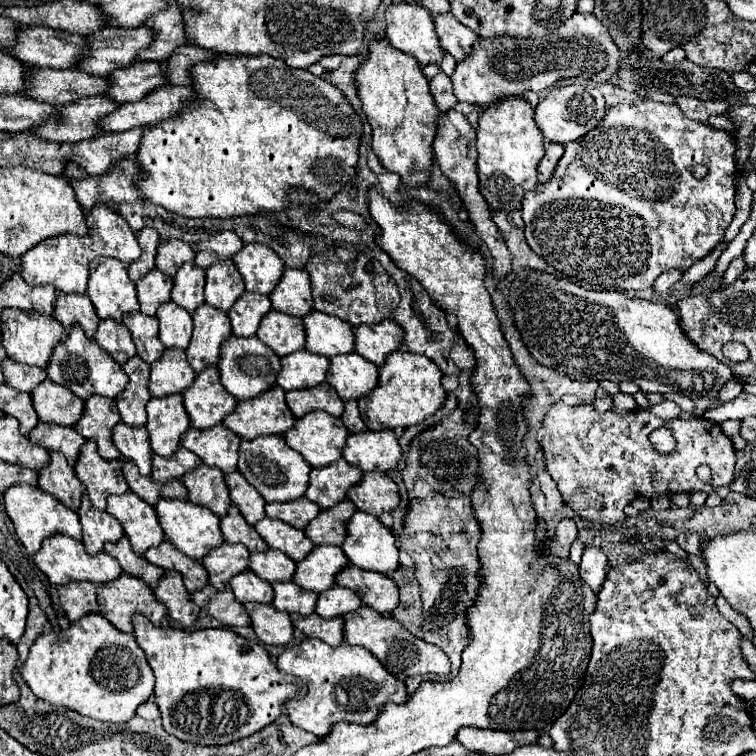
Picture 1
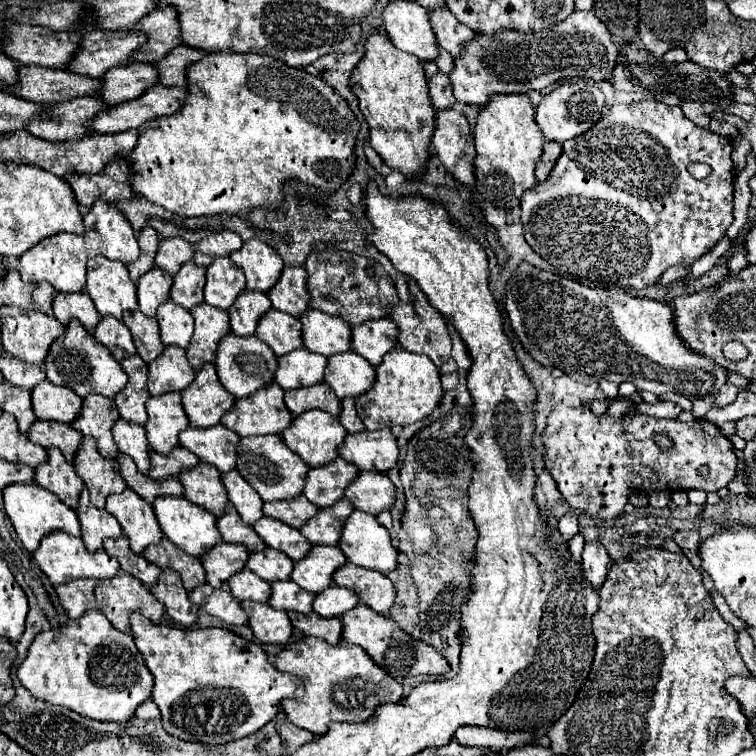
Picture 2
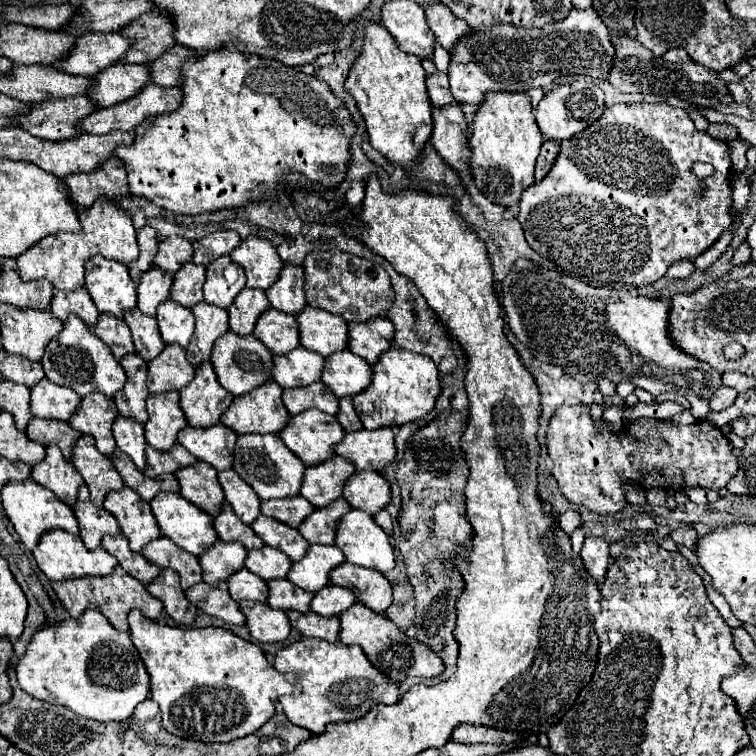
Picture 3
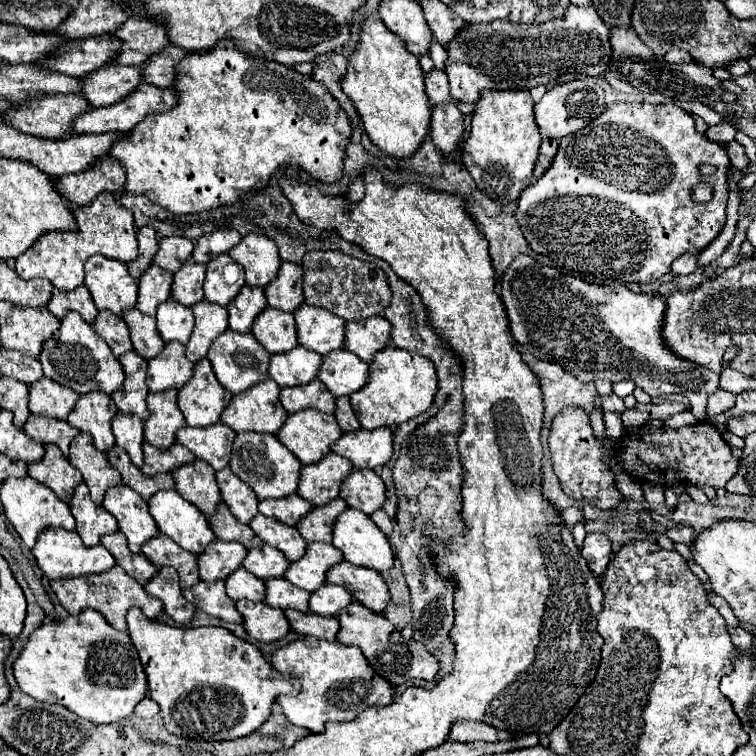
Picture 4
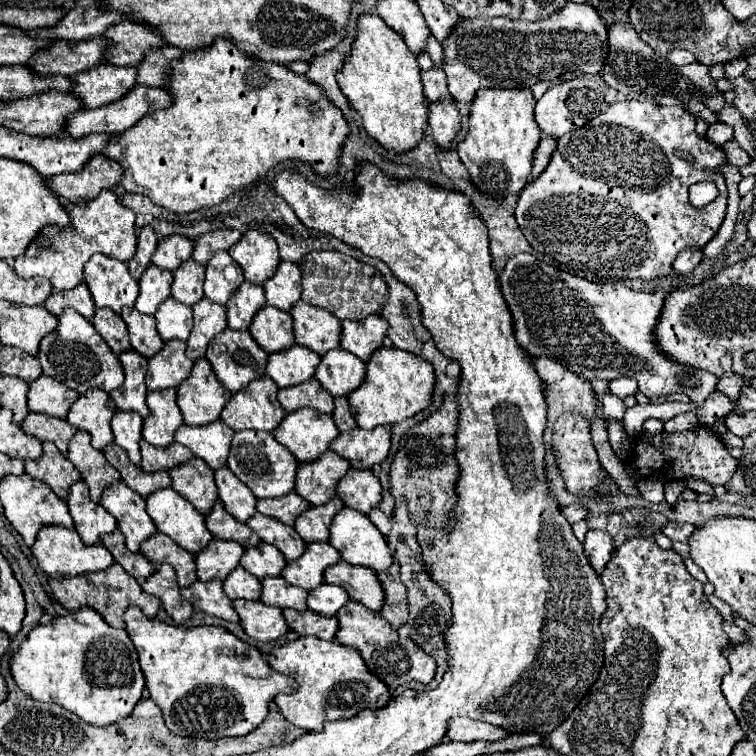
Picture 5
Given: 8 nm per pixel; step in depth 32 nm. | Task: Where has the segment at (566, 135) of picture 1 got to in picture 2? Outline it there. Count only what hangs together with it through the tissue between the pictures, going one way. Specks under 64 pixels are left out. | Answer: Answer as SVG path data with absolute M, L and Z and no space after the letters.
M580 80L572 84L562 84L562 86L556 86L540 100L536 108L536 124L540 126L546 140L564 142L580 136L582 132L588 132L602 118L604 108L606 108L604 94L596 82Z

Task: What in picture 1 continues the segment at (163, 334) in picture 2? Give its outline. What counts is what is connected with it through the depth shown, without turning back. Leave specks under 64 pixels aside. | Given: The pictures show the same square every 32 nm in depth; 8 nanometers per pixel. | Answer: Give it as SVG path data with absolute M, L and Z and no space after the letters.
M166 302L158 308L156 318L160 320L158 338L166 348L188 348L192 336L192 316L186 310L174 302Z

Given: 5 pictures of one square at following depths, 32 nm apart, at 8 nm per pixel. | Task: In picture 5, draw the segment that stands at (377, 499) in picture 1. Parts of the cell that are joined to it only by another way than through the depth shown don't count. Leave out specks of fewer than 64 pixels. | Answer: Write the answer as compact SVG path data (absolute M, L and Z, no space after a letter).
M354 470L338 482L338 498L354 510L370 514L382 502L382 482L374 476L372 470Z

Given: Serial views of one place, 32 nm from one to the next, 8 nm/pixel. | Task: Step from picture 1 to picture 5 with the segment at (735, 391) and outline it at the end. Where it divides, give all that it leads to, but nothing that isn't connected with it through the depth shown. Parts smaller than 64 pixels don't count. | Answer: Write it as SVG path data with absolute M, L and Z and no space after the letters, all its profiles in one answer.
M712 392L708 398L706 398L706 406L698 410L698 416L700 416L700 422L706 424L706 426L712 426L716 420L728 416L732 412L732 406L734 402L722 394L722 392Z

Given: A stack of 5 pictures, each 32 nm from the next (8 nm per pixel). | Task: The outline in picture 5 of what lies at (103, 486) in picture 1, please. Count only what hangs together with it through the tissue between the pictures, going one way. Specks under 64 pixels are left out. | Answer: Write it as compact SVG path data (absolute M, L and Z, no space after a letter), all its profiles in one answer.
M88 432L74 434L68 446L68 460L80 470L94 502L100 502L100 496L108 484L120 480L120 472L116 472L116 468L104 460L104 454L100 450L92 448Z

